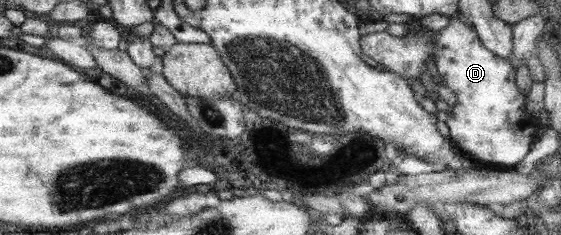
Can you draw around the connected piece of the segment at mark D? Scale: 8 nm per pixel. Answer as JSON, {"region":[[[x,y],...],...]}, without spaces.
{"region":[[[455,16],[447,28],[432,34],[432,43],[439,75],[458,98],[458,103],[452,107],[453,116],[445,121],[450,139],[476,164],[521,164],[529,156],[533,143],[541,138],[542,124],[538,117],[525,111],[525,95],[519,92],[515,84],[521,76],[520,71],[511,60],[487,48],[475,27]]]}

